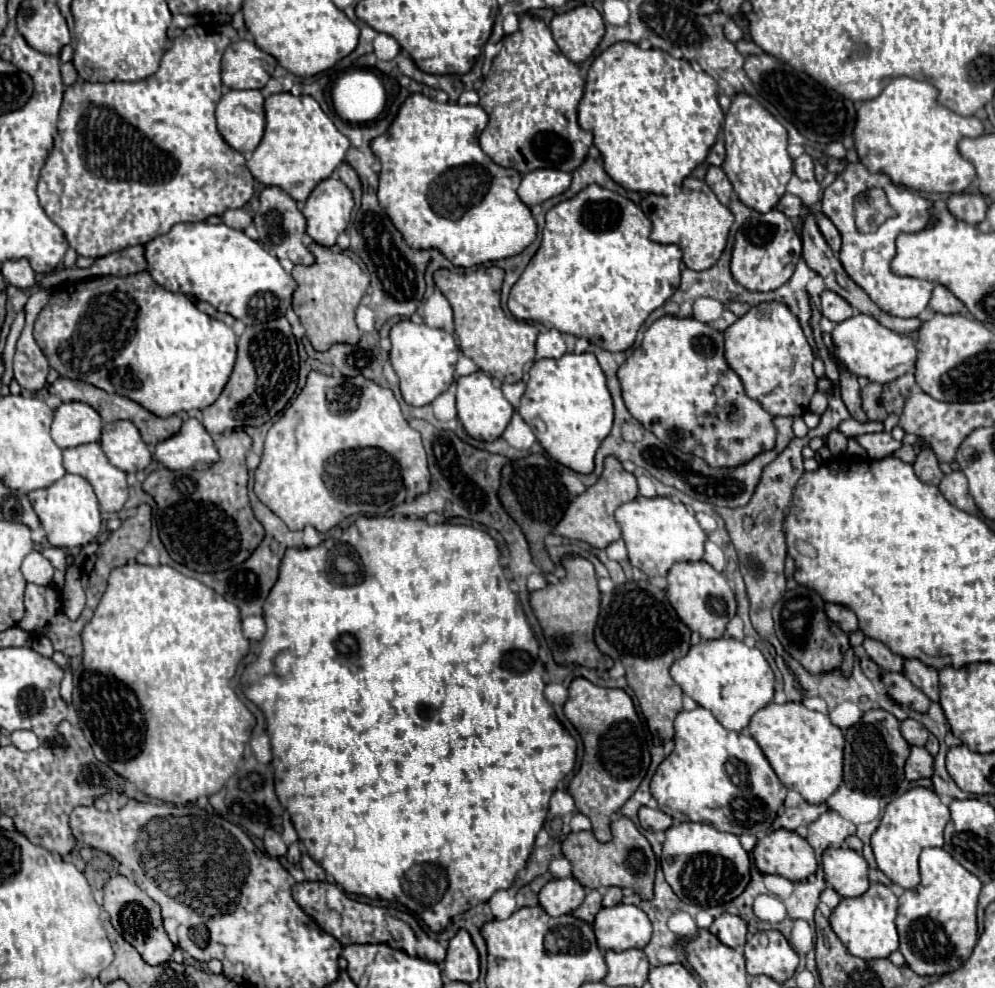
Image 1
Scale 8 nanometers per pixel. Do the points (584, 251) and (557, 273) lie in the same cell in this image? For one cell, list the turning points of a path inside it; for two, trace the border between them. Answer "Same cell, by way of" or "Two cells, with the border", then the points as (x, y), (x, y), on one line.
Same cell, by way of (568, 259)

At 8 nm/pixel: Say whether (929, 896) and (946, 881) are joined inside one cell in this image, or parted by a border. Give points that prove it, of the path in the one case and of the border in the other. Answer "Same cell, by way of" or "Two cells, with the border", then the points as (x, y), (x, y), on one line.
Same cell, by way of (937, 888)

